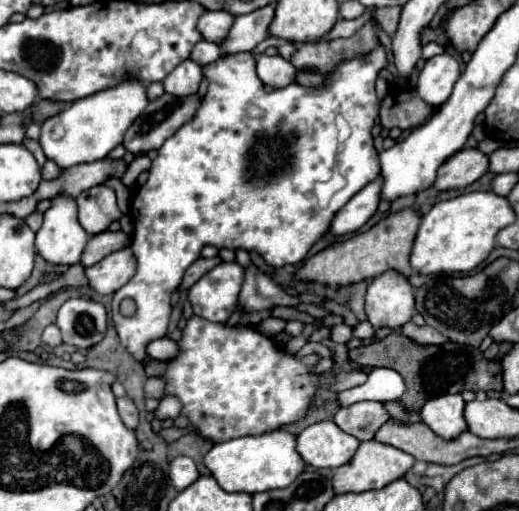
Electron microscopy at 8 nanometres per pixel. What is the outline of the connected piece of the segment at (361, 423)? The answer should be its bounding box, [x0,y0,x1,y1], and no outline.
[333,401,387,441]

